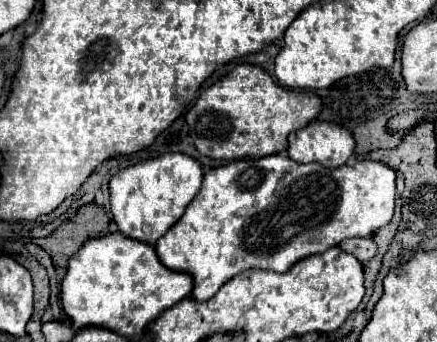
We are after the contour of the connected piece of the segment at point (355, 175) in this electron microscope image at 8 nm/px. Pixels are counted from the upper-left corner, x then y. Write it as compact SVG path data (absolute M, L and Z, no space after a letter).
M268 155L260 159L240 159L214 167L204 175L202 189L186 207L172 229L156 241L156 253L168 269L186 271L194 277L192 297L206 301L244 269L258 267L284 273L296 261L322 253L348 237L368 237L388 225L394 215L394 171L378 161L354 161L336 169L318 163L296 163L286 155Z

